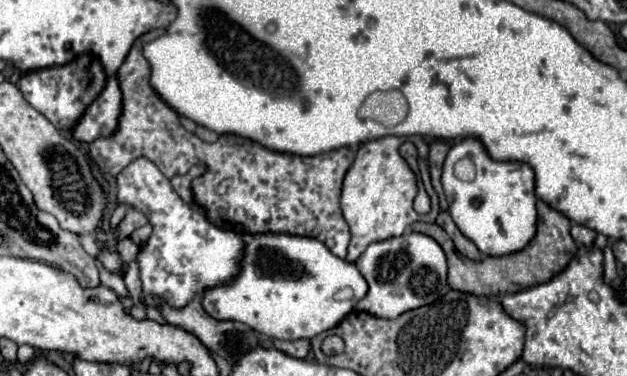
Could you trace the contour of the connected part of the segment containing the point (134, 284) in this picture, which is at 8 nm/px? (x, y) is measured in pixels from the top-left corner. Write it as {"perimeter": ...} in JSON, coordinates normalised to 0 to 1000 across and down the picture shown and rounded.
{"perimeter":[[[207,694],[204,699],[204,715],[198,726],[198,747],[201,747],[201,763],[211,785],[211,801],[220,811],[223,806],[223,785],[226,785],[226,758],[223,758],[223,715],[220,715],[220,694]]]}

